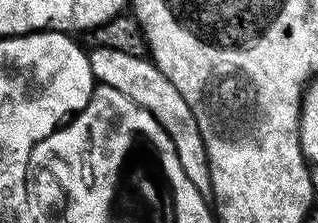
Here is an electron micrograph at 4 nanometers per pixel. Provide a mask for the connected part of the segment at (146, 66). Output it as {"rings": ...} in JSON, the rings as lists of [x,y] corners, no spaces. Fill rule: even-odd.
{"rings":[[[97,46],[91,47],[88,55],[95,81],[98,84],[112,86],[112,90],[120,90],[120,94],[128,94],[132,102],[144,106],[144,110],[148,110],[148,114],[152,114],[152,118],[156,118],[156,122],[160,122],[168,137],[172,138],[180,165],[190,175],[192,182],[201,192],[209,193],[212,188],[212,169],[208,162],[204,138],[200,134],[200,126],[196,126],[196,114],[192,114],[192,106],[184,102],[180,90],[176,90],[176,86],[172,86],[172,82],[164,78],[164,74],[154,61],[146,56],[133,56],[120,50],[108,50]]]}

